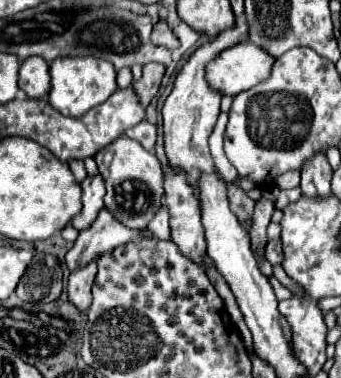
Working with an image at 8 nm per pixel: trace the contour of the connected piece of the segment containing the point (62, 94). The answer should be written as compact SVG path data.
M58 57L50 63L50 75L50 105L68 117L82 117L88 109L104 103L118 89L114 65L96 57Z

